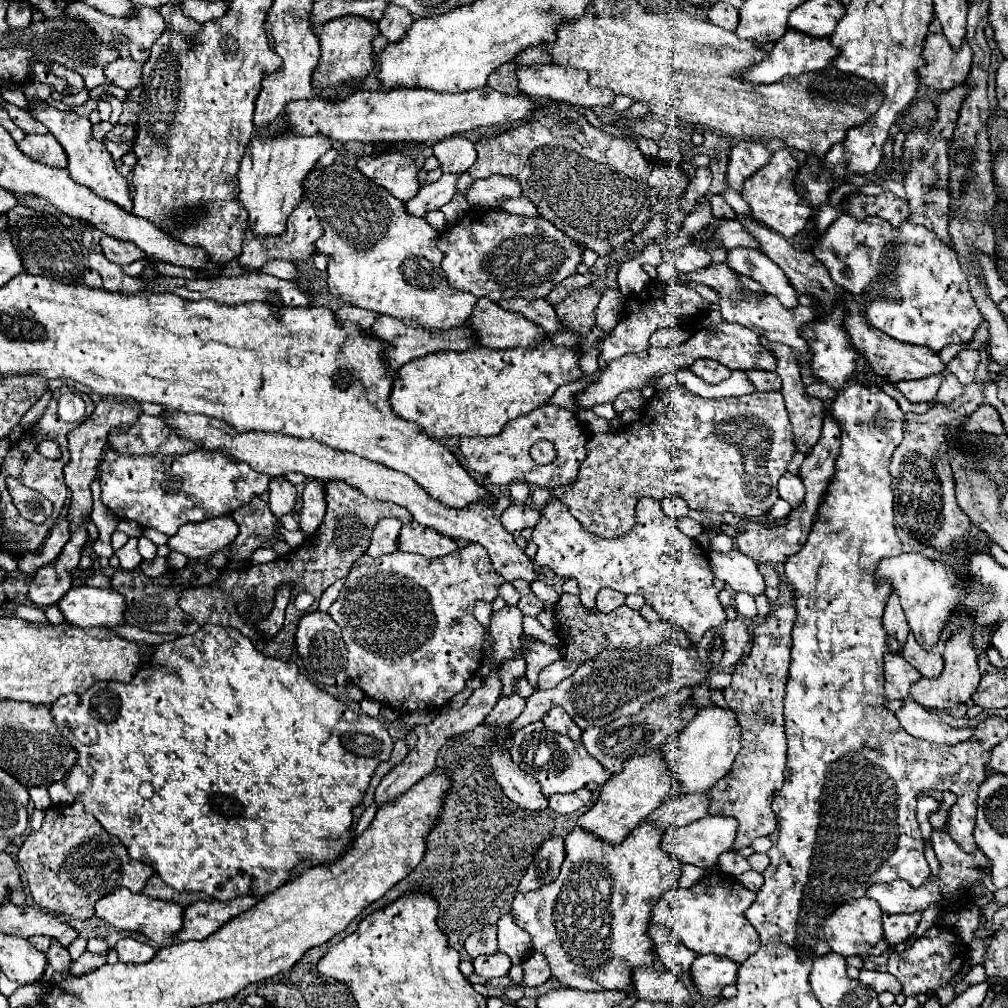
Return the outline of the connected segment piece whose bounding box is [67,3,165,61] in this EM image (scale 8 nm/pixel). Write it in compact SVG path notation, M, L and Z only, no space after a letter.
M69 3L67 11L73 17L85 21L95 31L95 35L101 39L101 43L119 49L119 57L121 59L131 57L135 61L147 61L153 43L165 31L165 19L159 15L157 9L145 9L145 7L141 7L141 9L137 9L137 13L133 17L111 17L111 15L105 15L105 13L97 11L97 9L93 9L93 7L83 5L83 3Z

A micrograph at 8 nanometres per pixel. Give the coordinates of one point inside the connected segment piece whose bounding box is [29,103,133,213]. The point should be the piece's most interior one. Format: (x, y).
(90, 164)

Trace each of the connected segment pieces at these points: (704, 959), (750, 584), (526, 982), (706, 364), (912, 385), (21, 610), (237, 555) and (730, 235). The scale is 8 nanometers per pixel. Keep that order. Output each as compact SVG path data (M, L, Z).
M699 955L691 965L691 977L703 997L719 997L725 985L737 979L737 965L719 955Z
M741 551L709 553L709 567L713 575L725 581L733 591L745 591L753 597L765 593L765 581L757 571L757 563Z
M537 951L531 953L529 959L523 961L523 987L537 987L541 983L545 983L551 977L551 969L549 963L545 961L545 957Z
M699 359L689 367L697 377L701 377L703 381L707 381L709 385L717 385L721 381L725 381L731 371L725 369L723 365L719 365L717 361L709 361L709 359Z
M941 373L937 377L925 377L915 381L899 381L895 385L911 403L929 403L935 401L937 389L941 387Z
M17 605L15 607L15 615L25 619L25 621L31 621L31 623L49 623L45 613L37 607L27 607L27 605Z
M255 497L249 505L239 507L231 513L239 525L239 535L231 543L229 567L237 569L239 561L249 561L255 549L269 545L277 533L277 519L269 511L269 505Z
M715 219L717 235L723 241L725 249L737 249L737 247L749 247L749 249L761 249L753 237L749 237L749 231L733 219Z

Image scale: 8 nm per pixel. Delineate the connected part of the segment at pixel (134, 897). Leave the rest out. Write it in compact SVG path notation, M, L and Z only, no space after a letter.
M125 887L115 889L113 893L105 895L95 905L95 915L99 919L105 919L109 925L127 931L127 933L139 933L151 941L155 941L159 947L167 947L175 943L177 933L183 929L183 907L177 903L151 899L143 893L131 893Z

